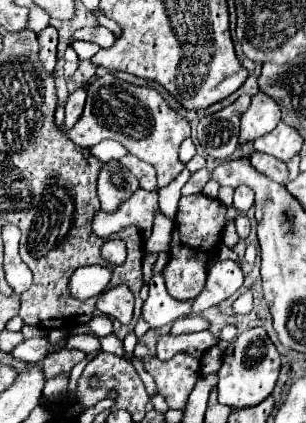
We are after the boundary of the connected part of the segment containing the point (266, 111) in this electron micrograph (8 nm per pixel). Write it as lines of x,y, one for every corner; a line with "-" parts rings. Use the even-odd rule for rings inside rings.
258,92
252,98
250,108
242,114
242,128
240,128
238,146
244,146
246,142
254,142
256,138
272,132
278,122
280,122
278,104
272,98
268,98
266,94

